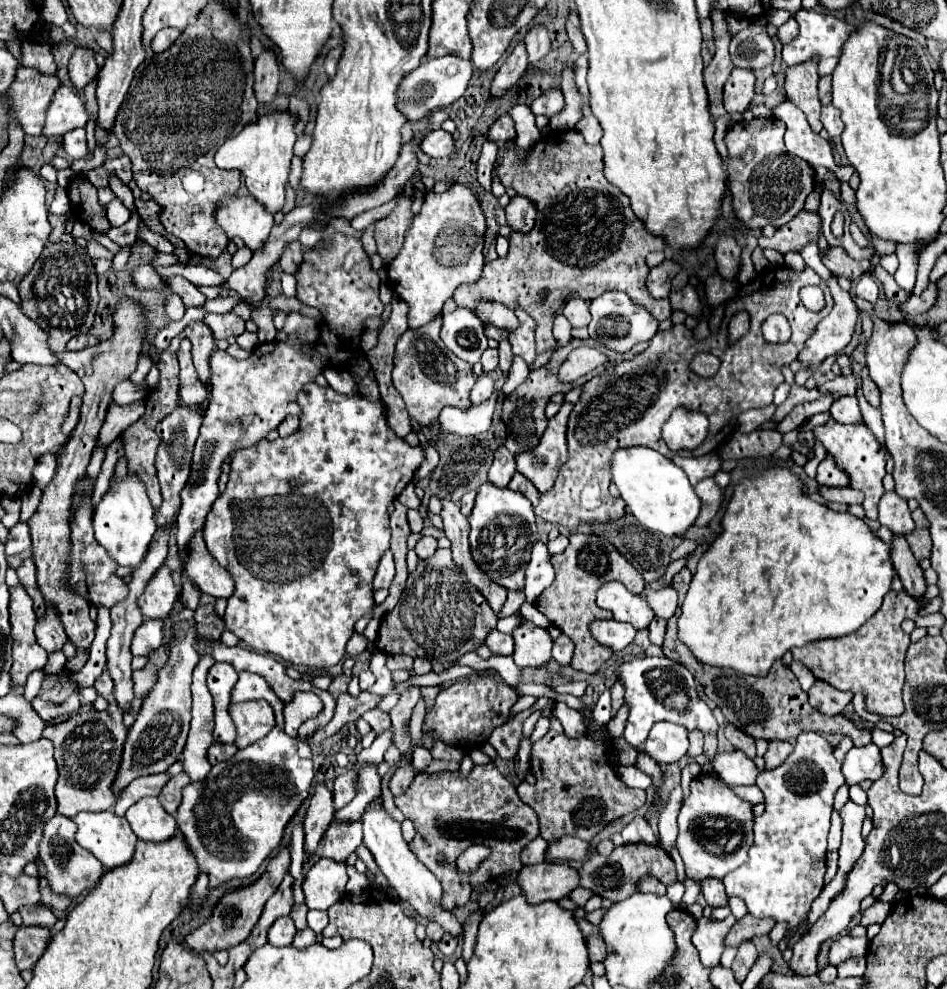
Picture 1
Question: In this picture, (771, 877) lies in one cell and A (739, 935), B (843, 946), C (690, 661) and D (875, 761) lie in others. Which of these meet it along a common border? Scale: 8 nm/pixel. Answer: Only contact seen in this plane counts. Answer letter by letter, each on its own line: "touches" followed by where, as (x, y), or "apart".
A: touches (761, 918)
B: apart
C: touches (811, 731)
D: touches (842, 772)

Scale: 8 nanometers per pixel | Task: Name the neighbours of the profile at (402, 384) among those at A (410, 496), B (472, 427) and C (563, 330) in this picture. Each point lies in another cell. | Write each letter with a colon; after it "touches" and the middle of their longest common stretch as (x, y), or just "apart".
A: apart
B: touches (451, 406)
C: apart

